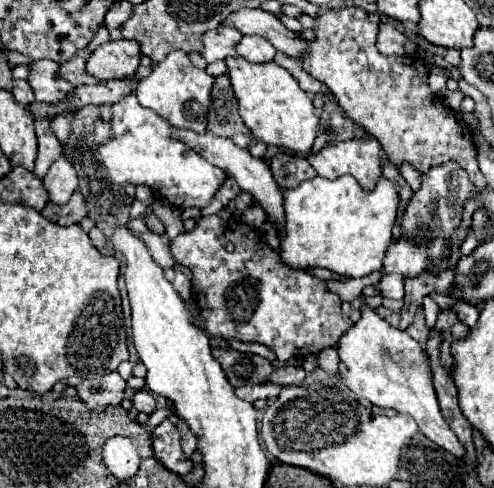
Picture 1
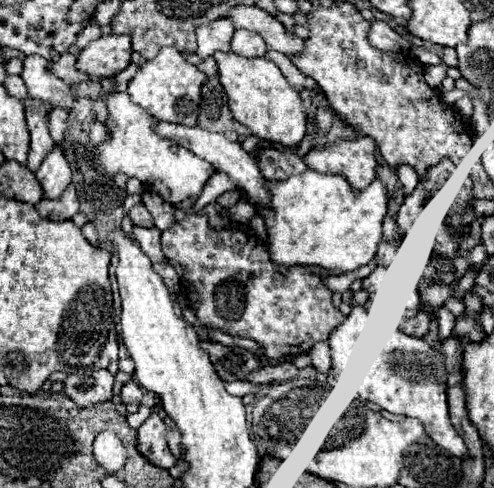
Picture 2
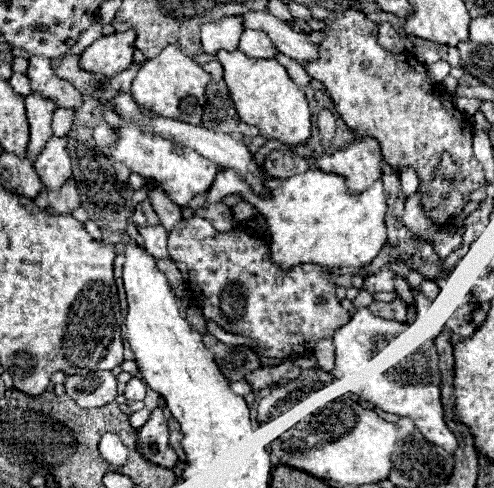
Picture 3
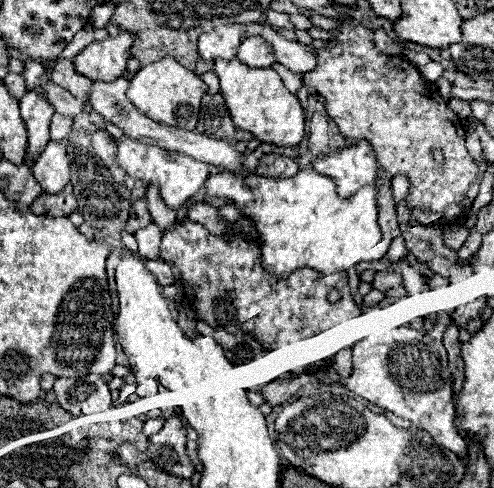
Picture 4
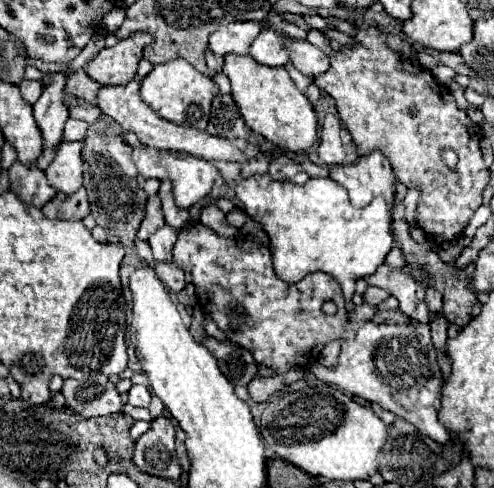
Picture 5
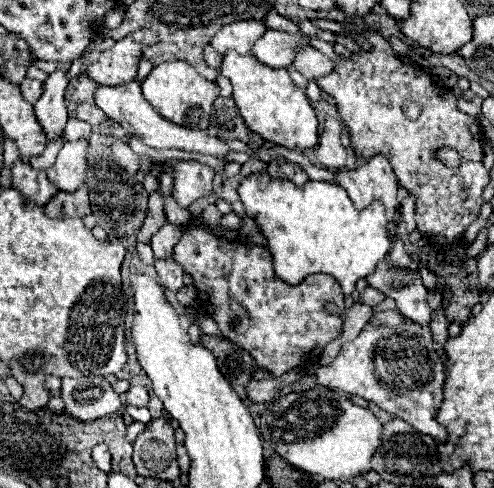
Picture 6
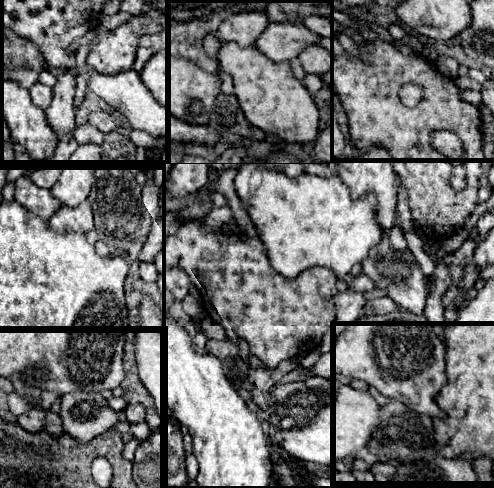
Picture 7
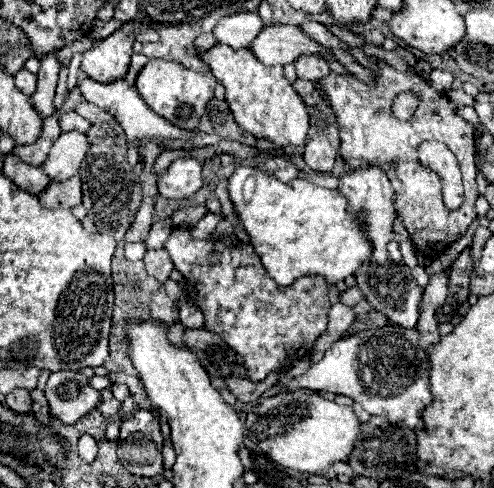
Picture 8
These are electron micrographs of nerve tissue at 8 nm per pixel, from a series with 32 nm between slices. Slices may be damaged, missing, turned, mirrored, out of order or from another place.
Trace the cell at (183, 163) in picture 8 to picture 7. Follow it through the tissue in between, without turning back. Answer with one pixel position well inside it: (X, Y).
(189, 174)

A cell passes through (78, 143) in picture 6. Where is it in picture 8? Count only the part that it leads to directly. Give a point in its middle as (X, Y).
(69, 152)

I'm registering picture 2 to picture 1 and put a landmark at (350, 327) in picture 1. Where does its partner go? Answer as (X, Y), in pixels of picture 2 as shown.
(340, 322)

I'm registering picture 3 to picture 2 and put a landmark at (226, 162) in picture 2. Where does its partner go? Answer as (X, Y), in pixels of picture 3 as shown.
(232, 163)

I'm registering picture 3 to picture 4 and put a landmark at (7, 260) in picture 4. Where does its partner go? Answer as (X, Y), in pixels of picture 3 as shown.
(15, 260)

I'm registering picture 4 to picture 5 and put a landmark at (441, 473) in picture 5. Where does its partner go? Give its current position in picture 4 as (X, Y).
(455, 481)

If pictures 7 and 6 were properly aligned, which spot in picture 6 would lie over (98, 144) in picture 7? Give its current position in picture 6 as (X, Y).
(89, 138)

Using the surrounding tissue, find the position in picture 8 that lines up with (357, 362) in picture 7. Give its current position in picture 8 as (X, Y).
(343, 377)

